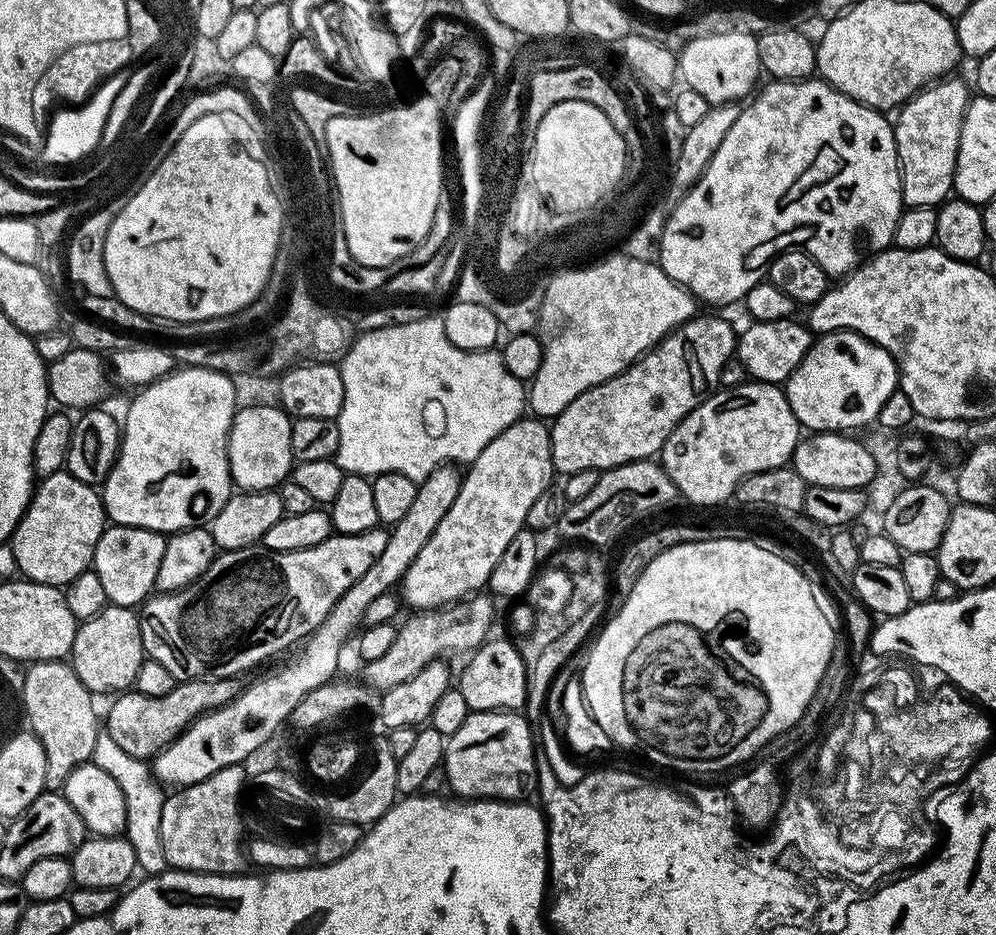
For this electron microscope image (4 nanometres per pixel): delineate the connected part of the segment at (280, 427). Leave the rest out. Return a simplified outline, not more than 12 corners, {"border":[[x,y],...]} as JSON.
{"border":[[237,407],[228,435],[233,485],[275,489],[294,467],[293,417]]}

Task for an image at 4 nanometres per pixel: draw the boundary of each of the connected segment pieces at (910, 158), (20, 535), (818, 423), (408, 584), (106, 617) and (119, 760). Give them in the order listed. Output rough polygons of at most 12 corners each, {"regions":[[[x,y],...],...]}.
{"regions":[[[941,78],[894,116],[900,193],[936,208],[953,191],[970,93]],[[66,470],[10,537],[17,573],[63,589],[91,569],[104,501]],[[825,332],[783,385],[801,429],[864,428],[897,391],[896,359]],[[521,418],[460,481],[398,585],[412,610],[479,593],[553,483]],[[109,606],[74,634],[93,694],[127,692],[146,653],[139,615]],[[106,732],[91,761],[122,787],[124,836],[148,876],[167,871],[163,785]]]}

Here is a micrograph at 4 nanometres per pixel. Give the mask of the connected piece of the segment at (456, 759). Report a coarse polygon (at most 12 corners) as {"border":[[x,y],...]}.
{"border":[[469,711],[444,745],[462,800],[537,791],[527,715]]}

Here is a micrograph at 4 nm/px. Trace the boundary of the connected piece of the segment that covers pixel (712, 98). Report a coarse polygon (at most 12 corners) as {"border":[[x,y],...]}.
{"border":[[756,36],[694,38],[678,76],[710,106],[751,97],[762,76]]}

